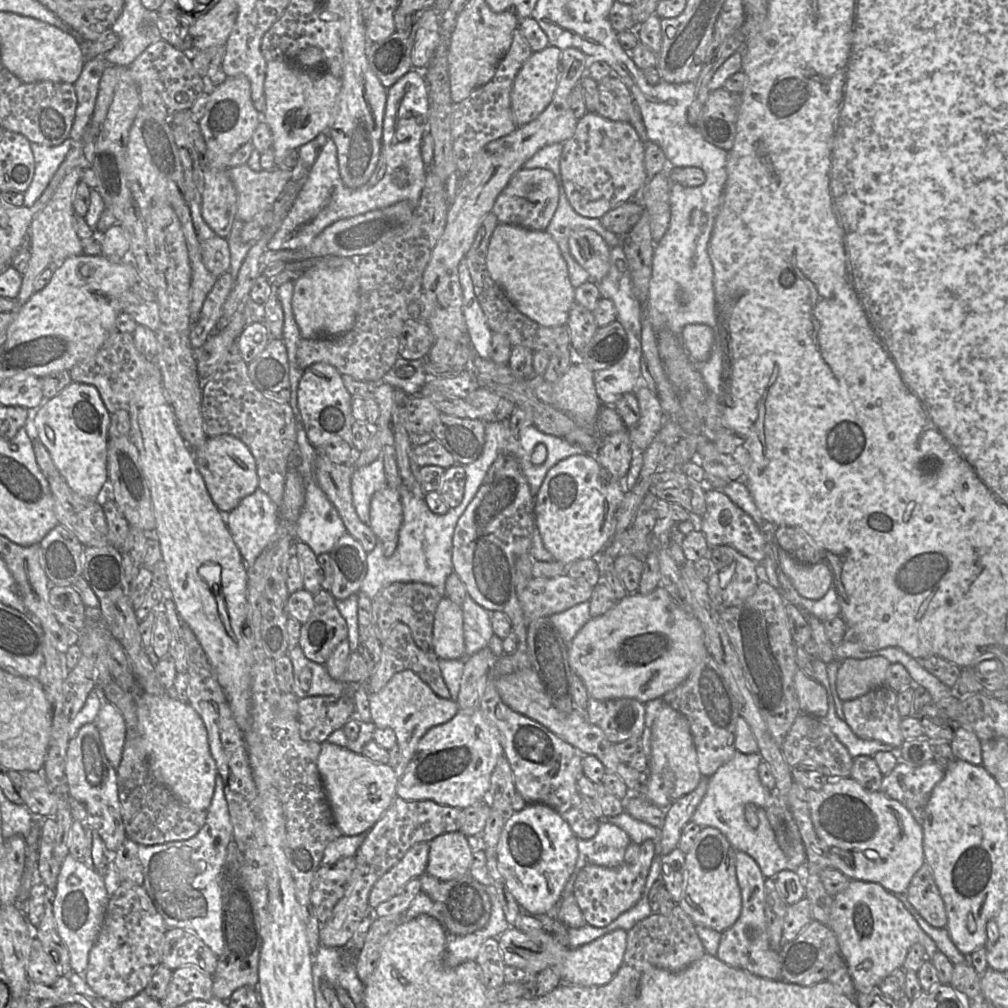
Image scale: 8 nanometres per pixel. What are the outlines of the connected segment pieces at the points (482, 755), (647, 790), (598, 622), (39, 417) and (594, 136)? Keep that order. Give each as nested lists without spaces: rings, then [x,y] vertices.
[[[481,709],[471,714],[459,710],[450,721],[430,728],[419,740],[405,772],[398,778],[396,794],[408,801],[431,800],[463,810],[480,800],[487,799],[491,775],[503,754],[503,737]]]
[[[664,704],[652,725],[651,758],[649,760],[648,771],[643,776],[642,795],[650,803],[666,810],[676,800],[695,790],[702,777],[698,767],[697,752],[693,743],[690,724],[687,718],[669,705]]]
[[[658,586],[648,594],[628,593],[620,599],[615,606],[604,615],[591,618],[576,634],[569,644],[569,664],[572,671],[580,677],[584,683],[590,697],[597,700],[609,700],[618,698],[632,698],[643,704],[663,696],[671,690],[674,690],[683,683],[691,671],[699,664],[704,656],[707,655],[705,646],[704,632],[699,620],[691,613],[680,607],[662,587]]]
[[[72,381],[38,408],[34,423],[41,443],[69,487],[83,498],[95,500],[108,481],[107,447],[111,413],[94,385]]]
[[[596,112],[578,119],[574,135],[563,143],[560,173],[567,198],[580,215],[598,218],[633,199],[648,180],[644,143],[630,122],[614,121]]]

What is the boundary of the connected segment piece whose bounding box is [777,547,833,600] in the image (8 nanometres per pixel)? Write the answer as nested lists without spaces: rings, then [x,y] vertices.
[[[777,547],[777,563],[799,595],[804,598],[819,600],[833,586],[831,570],[823,561],[804,564]]]

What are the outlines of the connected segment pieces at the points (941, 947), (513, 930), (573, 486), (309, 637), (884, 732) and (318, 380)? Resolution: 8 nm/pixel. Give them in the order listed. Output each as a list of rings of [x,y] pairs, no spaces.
[[[904,893],[891,894],[902,902],[906,910],[914,917],[914,919],[922,928],[922,930],[933,939],[938,951],[946,955],[953,965],[962,963],[967,960],[967,957],[963,955],[952,942],[946,927],[937,928],[931,926],[928,922],[926,922],[922,918],[922,916],[914,909],[914,907],[909,903]]]
[[[510,927],[497,939],[507,966],[534,972],[550,967],[556,974],[560,974],[560,985],[591,987],[610,983],[619,971],[627,946],[627,931],[614,930],[579,948],[562,945],[546,931],[527,934],[516,927]]]
[[[586,453],[569,456],[552,466],[535,497],[535,523],[546,549],[564,565],[598,556],[616,534],[616,513],[625,491],[620,482],[606,483],[601,478],[602,467],[596,456]]]
[[[327,590],[313,596],[314,608],[307,622],[301,625],[298,646],[311,661],[325,664],[333,650],[348,637],[348,626],[336,606],[336,599]]]
[[[887,685],[876,687],[866,694],[842,702],[845,722],[852,732],[863,740],[877,740],[894,748],[899,748],[904,739],[900,731],[902,717],[898,711],[897,693]]]
[[[315,362],[303,370],[297,386],[297,407],[306,436],[318,451],[336,440],[347,441],[352,445],[351,435],[355,422],[352,398],[344,385],[342,374],[334,366]]]

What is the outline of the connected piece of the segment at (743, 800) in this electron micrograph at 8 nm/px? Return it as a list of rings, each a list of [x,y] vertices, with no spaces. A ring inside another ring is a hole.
[[[735,752],[733,758],[722,765],[713,776],[709,778],[705,795],[697,806],[692,821],[700,827],[713,827],[718,829],[728,840],[735,851],[741,851],[751,856],[758,864],[765,878],[774,878],[780,871],[789,870],[796,873],[803,885],[809,878],[807,863],[802,866],[793,865],[776,842],[772,827],[753,830],[745,818],[745,807],[754,804],[766,809],[778,803],[777,796],[765,788],[758,775],[758,766],[762,762],[759,753],[743,754]]]

